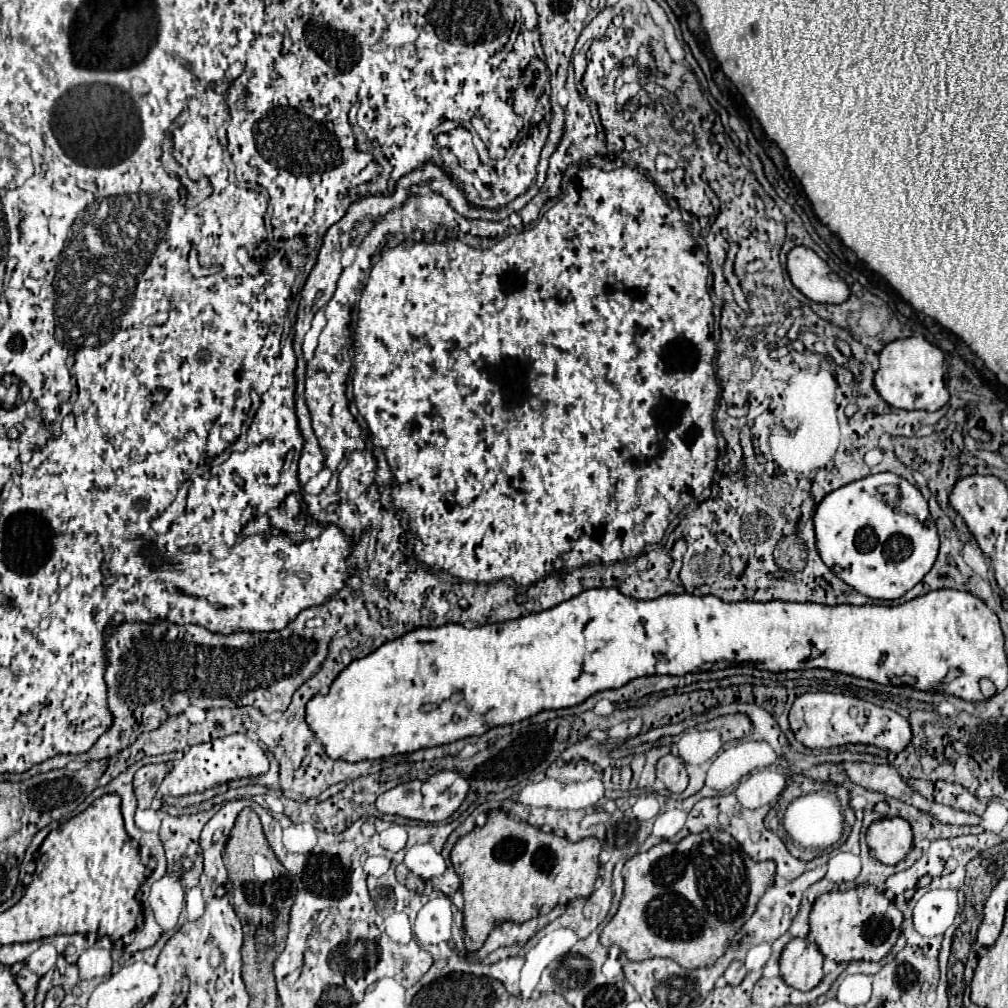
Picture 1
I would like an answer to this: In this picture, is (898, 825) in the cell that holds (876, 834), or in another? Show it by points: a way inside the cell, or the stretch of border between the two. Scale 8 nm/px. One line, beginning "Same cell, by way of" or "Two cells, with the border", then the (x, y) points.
Same cell, by way of (887, 831)

